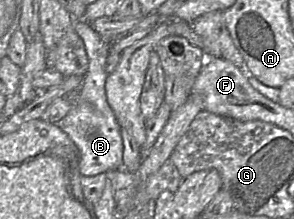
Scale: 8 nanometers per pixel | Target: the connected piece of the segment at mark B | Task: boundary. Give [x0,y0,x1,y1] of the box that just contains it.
[55,21,123,176]

